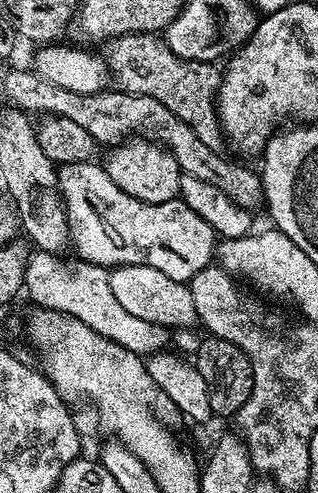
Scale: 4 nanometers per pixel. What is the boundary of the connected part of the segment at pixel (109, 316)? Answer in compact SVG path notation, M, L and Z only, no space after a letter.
M39 250L31 253L26 262L23 289L35 307L71 315L87 324L88 328L92 328L98 335L113 340L139 356L149 356L167 345L165 342L169 341L170 336L165 327L129 314L118 303L110 288L110 272L107 267L92 265L79 258L64 258L66 257L57 253Z

